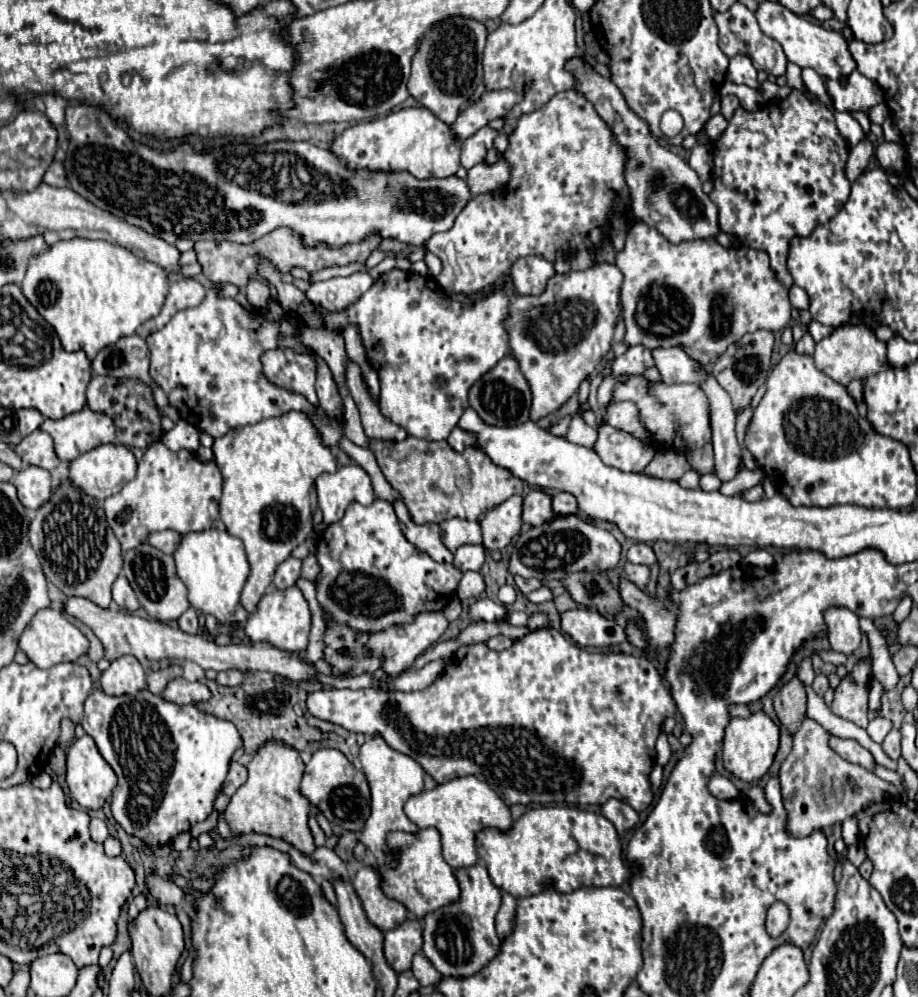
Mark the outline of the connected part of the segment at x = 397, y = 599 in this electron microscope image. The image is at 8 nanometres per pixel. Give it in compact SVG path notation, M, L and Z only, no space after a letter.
M374 500L370 506L352 504L340 522L328 526L316 542L316 558L320 564L320 578L316 582L316 600L324 618L336 624L348 624L354 630L386 630L394 624L410 622L418 612L442 610L456 590L462 572L452 564L436 562L428 554L412 546L398 524L394 508L386 500Z

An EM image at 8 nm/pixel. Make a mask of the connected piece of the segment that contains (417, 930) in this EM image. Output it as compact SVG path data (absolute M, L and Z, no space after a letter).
M406 920L394 930L386 932L384 954L388 964L400 974L410 970L412 956L422 948L422 924L418 920Z

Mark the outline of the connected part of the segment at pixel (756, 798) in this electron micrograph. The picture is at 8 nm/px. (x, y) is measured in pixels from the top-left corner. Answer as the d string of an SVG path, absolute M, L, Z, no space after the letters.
M750 786L748 790L742 790L742 794L744 794L748 800L752 800L752 802L758 806L760 812L770 812L770 806L768 806L768 802L764 800L764 792L762 792L760 786Z

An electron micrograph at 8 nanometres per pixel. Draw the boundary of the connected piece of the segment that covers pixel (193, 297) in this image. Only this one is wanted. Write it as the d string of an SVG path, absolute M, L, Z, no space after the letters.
M194 278L176 280L174 284L170 284L170 290L166 294L166 302L164 302L160 314L154 316L154 318L150 318L148 322L144 322L140 326L140 330L138 330L138 334L142 338L148 338L152 332L164 328L176 312L200 306L202 300L204 300L204 296L206 296L206 288L200 282L196 282Z

